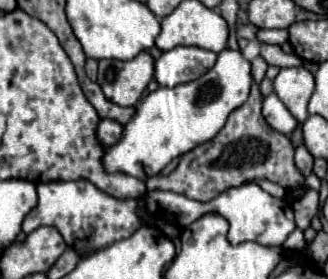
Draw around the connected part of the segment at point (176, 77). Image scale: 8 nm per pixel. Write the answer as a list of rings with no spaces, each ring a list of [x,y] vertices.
[[[174,47],[154,63],[154,77],[164,87],[176,87],[204,75],[216,63],[216,53],[200,47]]]

